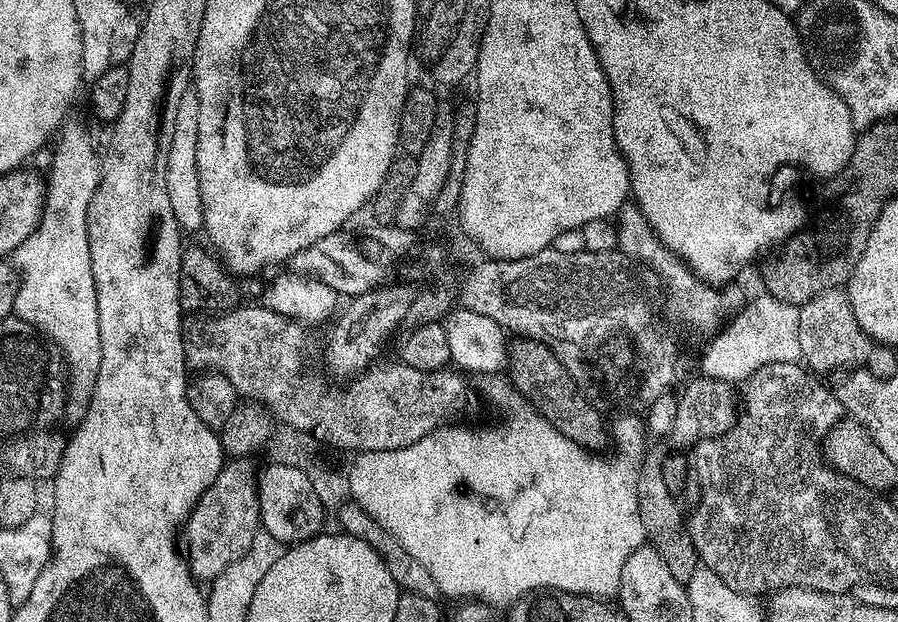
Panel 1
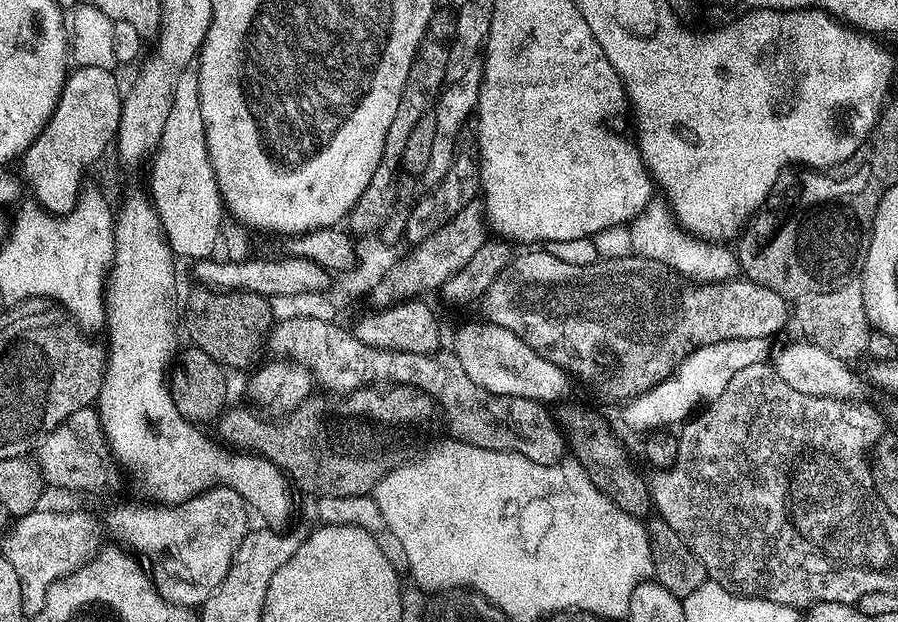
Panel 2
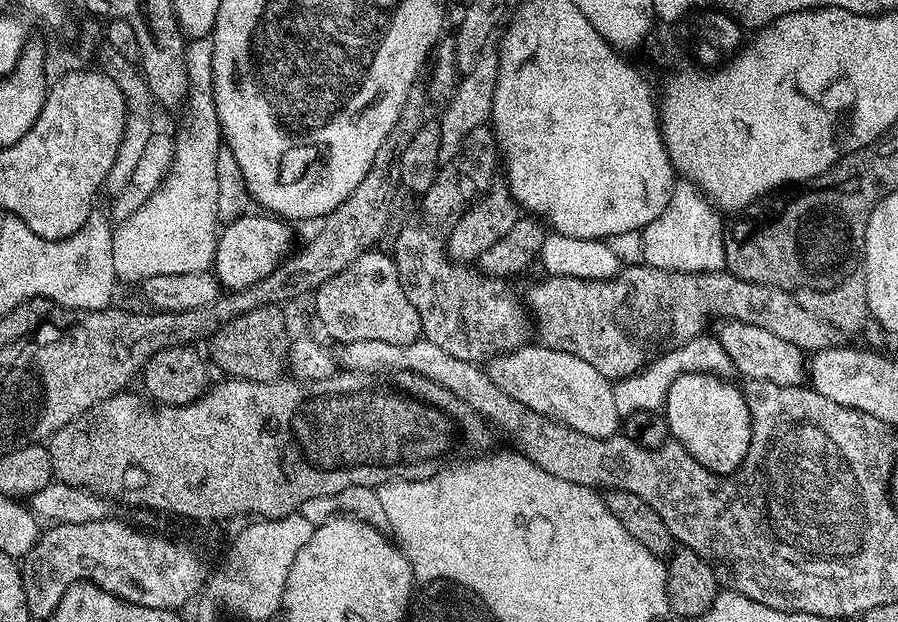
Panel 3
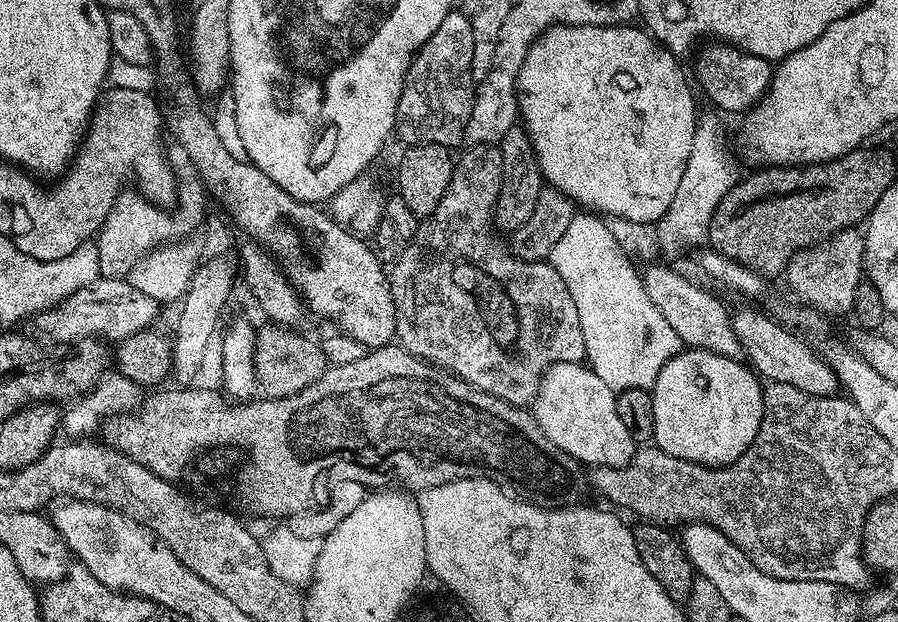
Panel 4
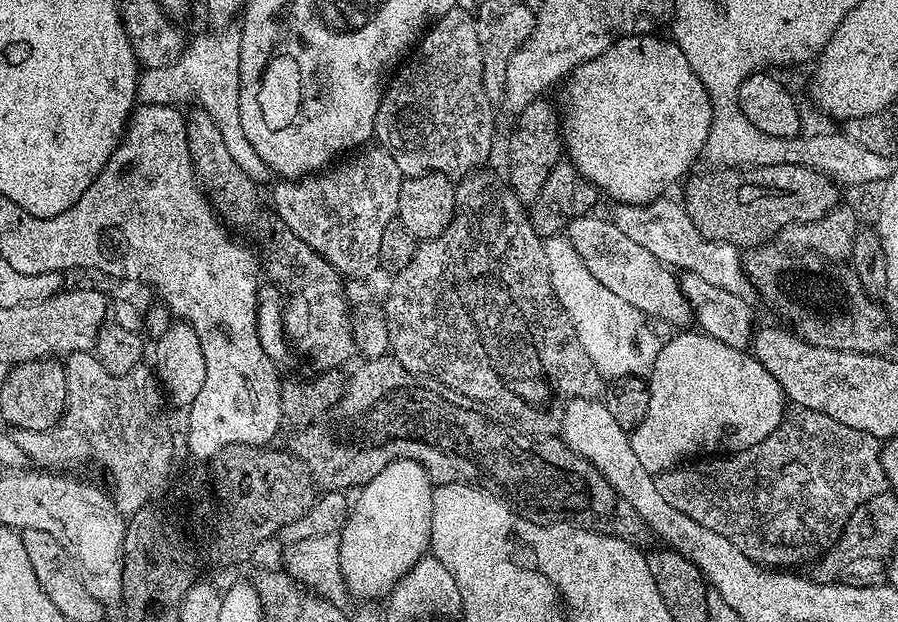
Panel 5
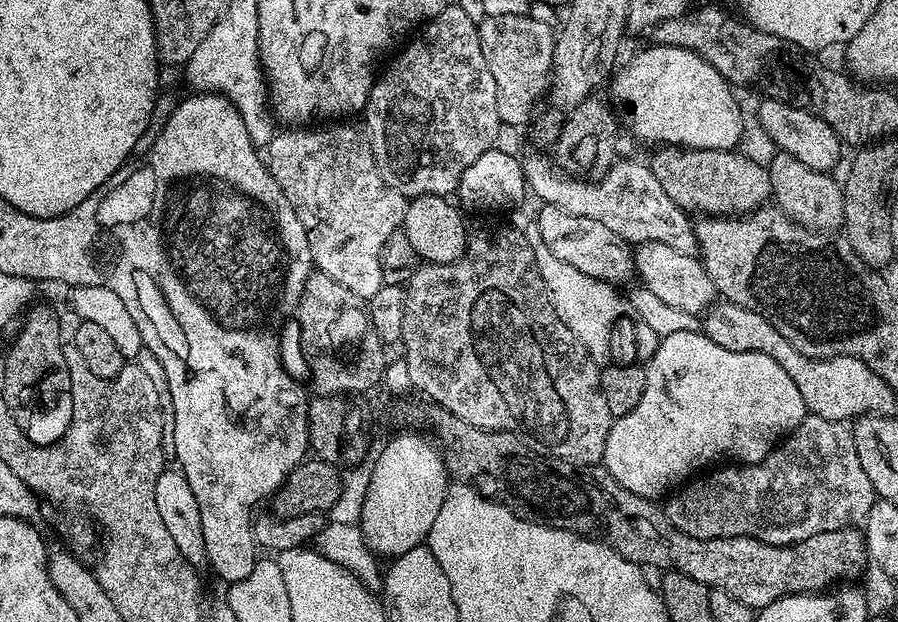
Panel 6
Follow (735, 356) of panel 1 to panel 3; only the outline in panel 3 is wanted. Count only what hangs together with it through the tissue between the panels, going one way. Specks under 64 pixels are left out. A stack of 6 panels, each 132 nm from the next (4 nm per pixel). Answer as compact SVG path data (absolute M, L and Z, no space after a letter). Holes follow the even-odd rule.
M701 334L682 346L661 352L641 372L635 372L632 376L615 381L612 384L614 406L618 406L618 414L622 418L635 412L660 412L674 378L678 378L683 372L711 372L713 376L727 377L732 371L733 366L726 350L722 350L722 346L713 335Z

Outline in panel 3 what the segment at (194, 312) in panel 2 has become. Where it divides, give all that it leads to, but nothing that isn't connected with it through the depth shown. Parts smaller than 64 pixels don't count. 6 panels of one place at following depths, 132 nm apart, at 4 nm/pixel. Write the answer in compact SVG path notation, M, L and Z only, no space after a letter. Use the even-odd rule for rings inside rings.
M261 304L258 308L251 308L249 312L242 312L238 318L227 321L217 332L211 333L212 360L211 363L224 371L223 375L237 380L249 380L259 384L270 384L279 381L285 375L288 368L288 348L290 335L288 336L288 324L279 307L275 304Z

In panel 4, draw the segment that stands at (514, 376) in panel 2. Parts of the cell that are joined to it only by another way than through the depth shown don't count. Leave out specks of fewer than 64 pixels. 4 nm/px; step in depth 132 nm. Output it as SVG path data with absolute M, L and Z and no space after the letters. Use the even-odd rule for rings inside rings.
M558 362L552 364L540 379L540 389L534 401L534 415L542 434L566 454L584 466L624 468L638 447L618 418L616 393L587 363Z

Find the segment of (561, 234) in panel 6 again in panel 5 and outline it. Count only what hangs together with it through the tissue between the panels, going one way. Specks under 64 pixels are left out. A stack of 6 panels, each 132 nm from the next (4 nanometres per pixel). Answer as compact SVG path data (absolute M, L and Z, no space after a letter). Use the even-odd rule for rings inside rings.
M596 215L574 218L566 229L568 241L582 258L586 270L590 270L590 274L594 274L594 278L598 278L598 282L602 282L606 290L618 294L622 302L630 302L630 306L642 310L642 314L646 314L653 321L665 320L666 323L673 324L673 329L687 329L694 320L692 307L684 296L673 269L654 258L650 250L638 246L638 242L633 242L627 234L622 234L622 230L618 230L618 226L614 226L611 219L604 217L603 220Z

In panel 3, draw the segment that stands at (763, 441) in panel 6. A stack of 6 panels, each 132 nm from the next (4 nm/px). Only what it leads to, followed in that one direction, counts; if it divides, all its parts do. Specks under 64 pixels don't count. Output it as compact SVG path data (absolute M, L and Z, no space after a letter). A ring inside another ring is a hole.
M683 372L674 378L662 409L671 439L716 476L736 472L750 450L750 410L743 391L730 381L711 372Z

